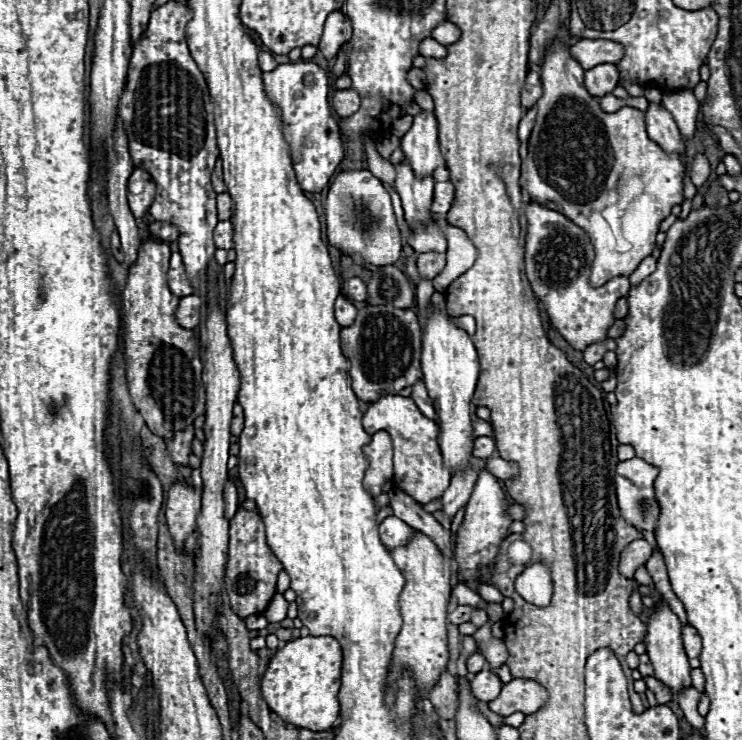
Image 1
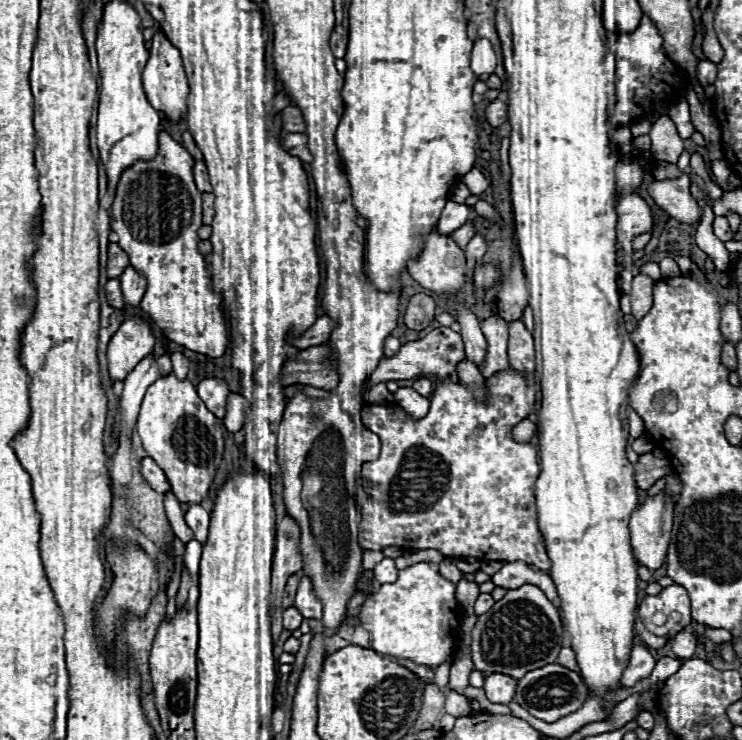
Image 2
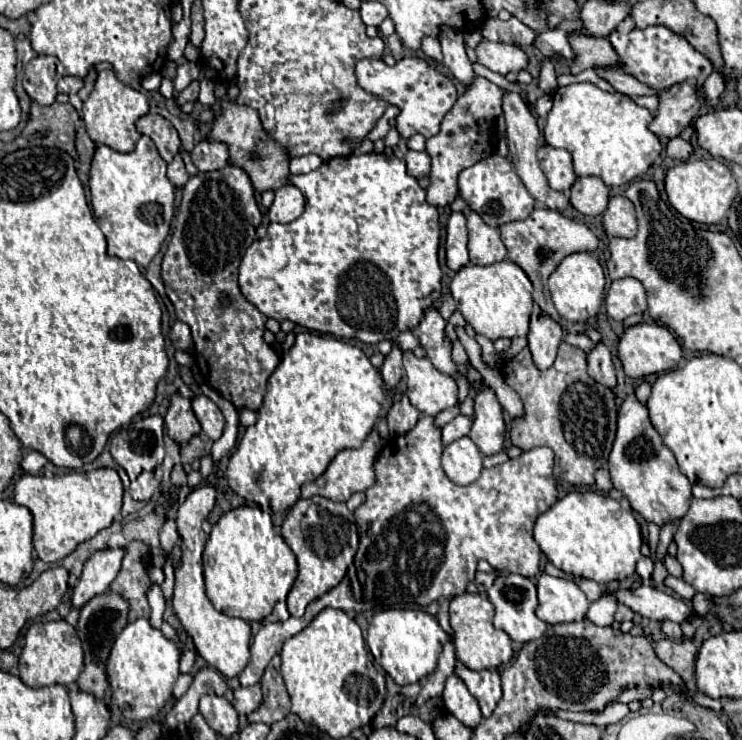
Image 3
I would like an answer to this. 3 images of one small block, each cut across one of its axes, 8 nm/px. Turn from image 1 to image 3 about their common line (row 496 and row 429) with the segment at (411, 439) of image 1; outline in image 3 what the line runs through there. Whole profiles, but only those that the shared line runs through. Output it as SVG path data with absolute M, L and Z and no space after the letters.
M422 416L418 424L412 428L412 432L394 438L392 444L388 444L380 452L376 462L376 482L374 486L368 488L368 500L354 510L356 526L360 534L360 548L354 556L354 566L336 588L310 602L304 616L300 618L290 616L284 622L266 622L260 628L250 648L252 654L250 662L238 676L242 686L258 684L272 656L282 650L282 644L294 634L298 634L300 630L304 630L312 622L312 618L328 606L340 608L344 612L350 610L364 612L364 610L388 610L396 606L412 608L412 602L420 606L428 606L430 602L442 596L454 598L464 594L466 584L474 580L476 562L480 558L488 560L494 570L514 572L526 578L538 574L540 548L532 538L532 528L536 518L544 514L556 502L558 496L556 482L552 478L554 452L550 448L534 448L522 452L518 458L512 458L490 470L482 470L480 480L476 480L470 486L458 486L450 482L440 466L440 456L442 456L440 428L434 426L432 416Z

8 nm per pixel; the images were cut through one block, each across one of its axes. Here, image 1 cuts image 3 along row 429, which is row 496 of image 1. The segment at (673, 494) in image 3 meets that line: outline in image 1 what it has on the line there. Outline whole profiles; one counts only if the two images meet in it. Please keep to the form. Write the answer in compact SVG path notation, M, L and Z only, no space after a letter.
M630 458L616 466L614 482L622 518L638 530L654 532L660 506L654 498L654 480L658 468L642 458Z

